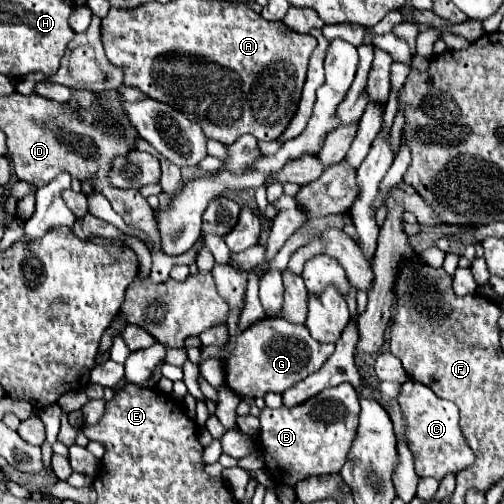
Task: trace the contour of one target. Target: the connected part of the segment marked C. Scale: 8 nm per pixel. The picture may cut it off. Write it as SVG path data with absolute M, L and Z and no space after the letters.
M416 380L402 384L398 402L402 404L402 412L406 416L406 428L410 430L410 448L414 450L416 474L420 478L432 476L436 480L442 480L448 472L460 472L474 462L474 454L470 452L460 430L458 408L452 402L438 398L428 386Z

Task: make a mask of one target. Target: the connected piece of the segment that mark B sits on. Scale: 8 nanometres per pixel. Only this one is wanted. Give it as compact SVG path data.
M346 382L334 388L326 388L316 398L310 398L304 404L292 408L264 408L260 412L258 440L266 470L276 480L276 484L296 488L296 484L308 476L338 474L358 426L358 412L358 392L352 388L352 384Z

